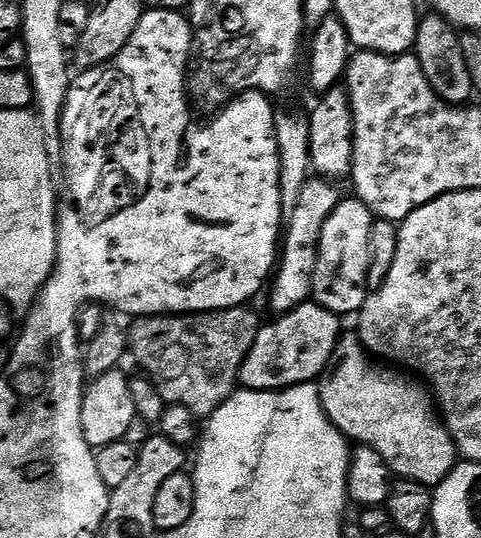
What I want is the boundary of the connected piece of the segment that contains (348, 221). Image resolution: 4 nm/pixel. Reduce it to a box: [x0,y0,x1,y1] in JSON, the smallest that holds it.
[312,197,376,316]

